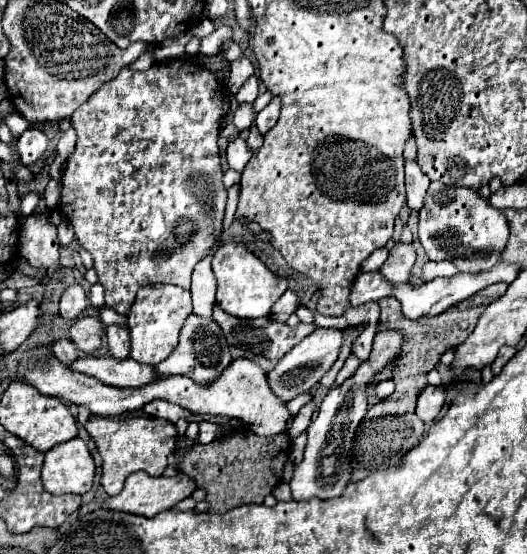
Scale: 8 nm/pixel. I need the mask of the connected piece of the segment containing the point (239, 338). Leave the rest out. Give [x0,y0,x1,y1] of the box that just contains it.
[214,306,314,360]

